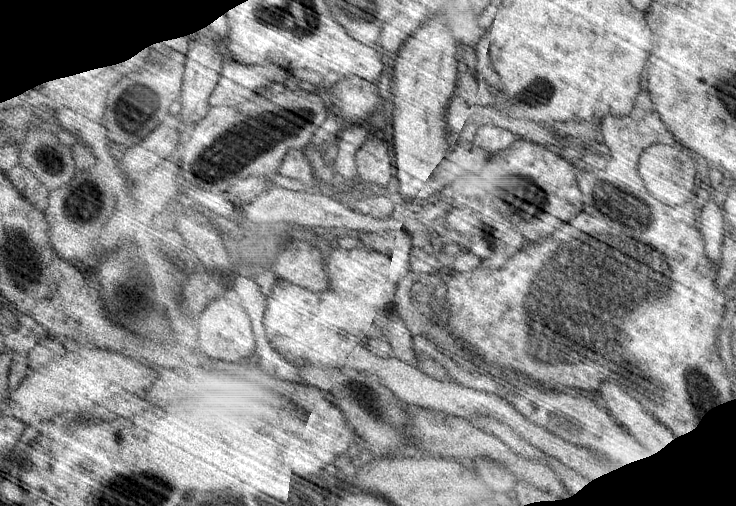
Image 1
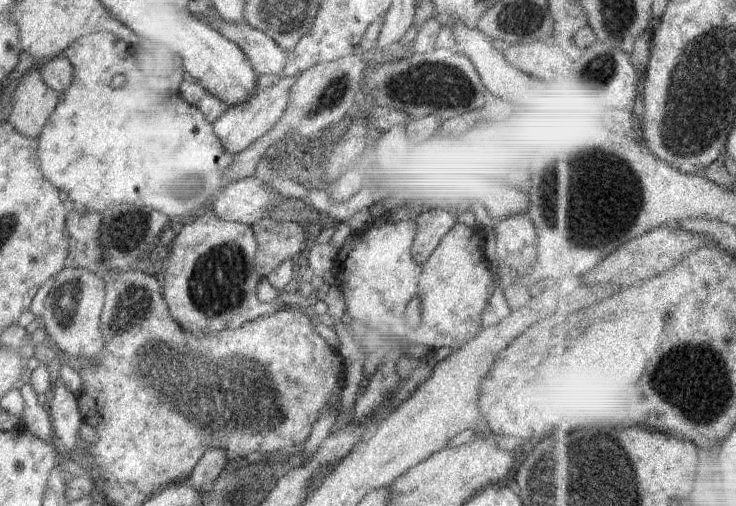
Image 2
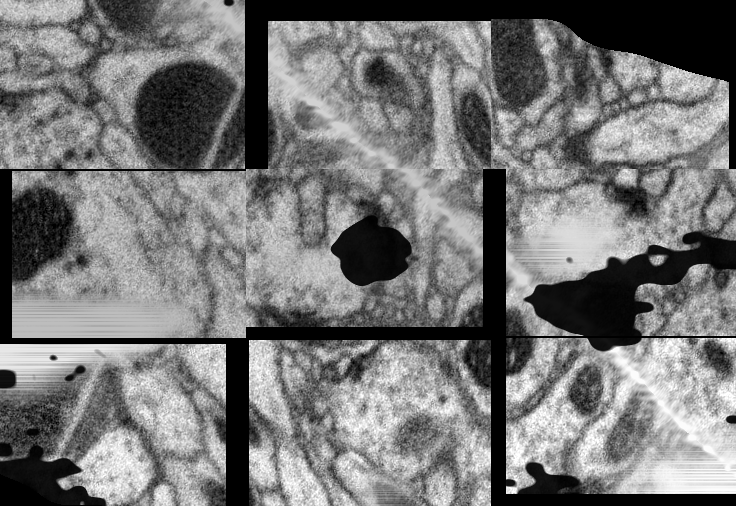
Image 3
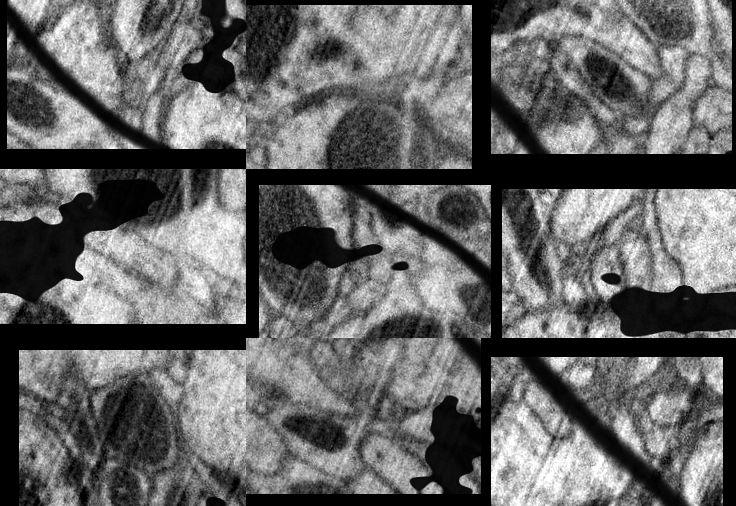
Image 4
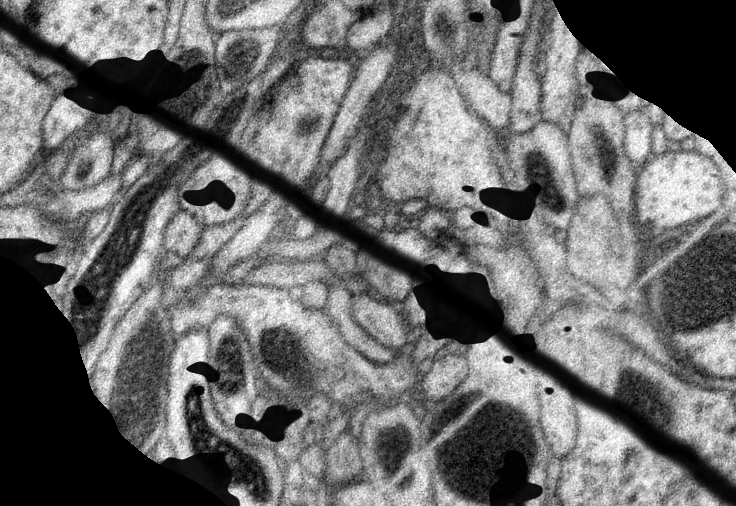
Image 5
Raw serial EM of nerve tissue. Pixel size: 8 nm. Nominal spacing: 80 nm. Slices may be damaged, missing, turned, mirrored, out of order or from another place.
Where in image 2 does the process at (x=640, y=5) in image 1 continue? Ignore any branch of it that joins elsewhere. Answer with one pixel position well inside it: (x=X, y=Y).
(x=32, y=101)

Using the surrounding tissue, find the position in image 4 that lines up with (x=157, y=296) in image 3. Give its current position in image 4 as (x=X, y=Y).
(x=410, y=34)

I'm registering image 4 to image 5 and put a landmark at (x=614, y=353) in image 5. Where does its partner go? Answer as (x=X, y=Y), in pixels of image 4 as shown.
(x=375, y=54)

